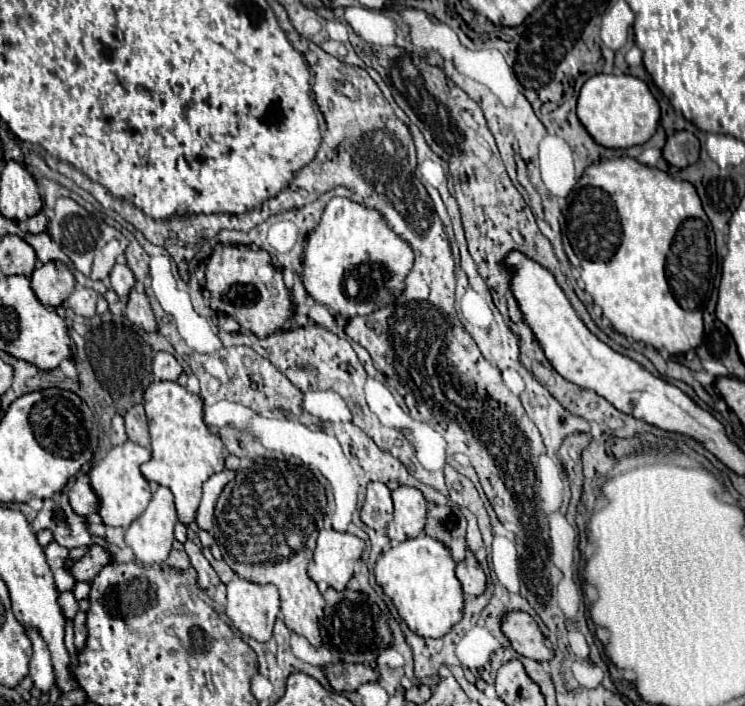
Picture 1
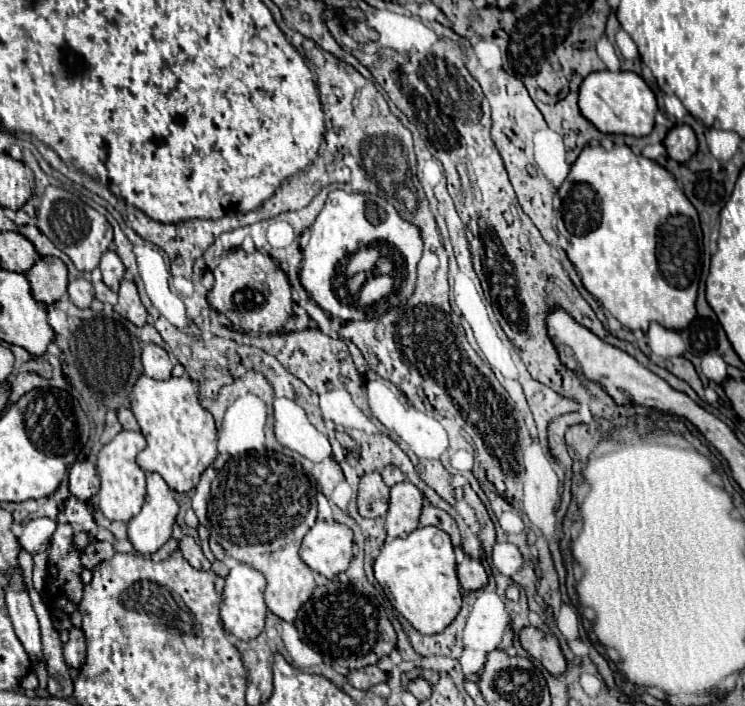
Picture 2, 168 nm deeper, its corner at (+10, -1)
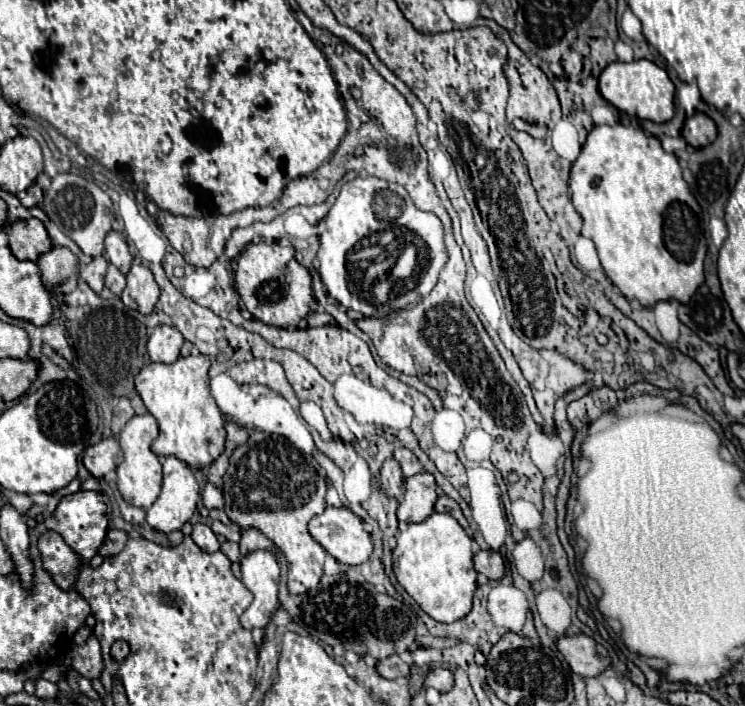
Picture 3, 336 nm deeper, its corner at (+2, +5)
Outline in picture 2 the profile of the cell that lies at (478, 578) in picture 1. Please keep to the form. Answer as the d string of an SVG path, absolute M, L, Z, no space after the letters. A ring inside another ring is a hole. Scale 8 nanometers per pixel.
M466 556L458 564L458 578L460 578L460 584L466 592L484 588L488 584L488 574L486 574L482 562L476 558L470 558L470 556Z

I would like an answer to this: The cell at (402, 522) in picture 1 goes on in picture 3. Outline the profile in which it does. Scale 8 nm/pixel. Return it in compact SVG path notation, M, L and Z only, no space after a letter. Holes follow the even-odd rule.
M420 472L406 480L404 498L398 506L398 520L406 524L424 522L434 512L436 502L436 482L432 474Z

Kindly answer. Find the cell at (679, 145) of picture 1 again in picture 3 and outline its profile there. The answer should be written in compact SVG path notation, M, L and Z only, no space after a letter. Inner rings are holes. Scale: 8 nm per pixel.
M694 114L684 122L682 136L692 148L704 148L716 138L716 124L706 114Z

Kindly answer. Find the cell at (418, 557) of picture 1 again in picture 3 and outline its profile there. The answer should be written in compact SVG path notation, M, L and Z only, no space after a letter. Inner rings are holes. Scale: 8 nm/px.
M434 512L428 520L420 524L410 524L396 538L396 548L392 550L392 568L398 584L418 602L418 606L436 622L452 624L464 618L472 608L472 596L476 592L476 570L472 564L472 538L466 536L464 528L448 514Z

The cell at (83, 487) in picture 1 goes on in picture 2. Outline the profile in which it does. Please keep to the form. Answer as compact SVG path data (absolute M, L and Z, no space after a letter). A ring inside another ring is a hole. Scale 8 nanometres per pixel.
M94 460L76 462L70 468L68 478L70 478L70 492L74 496L78 496L80 500L88 500L90 496L94 496L100 490L100 478L98 478Z

